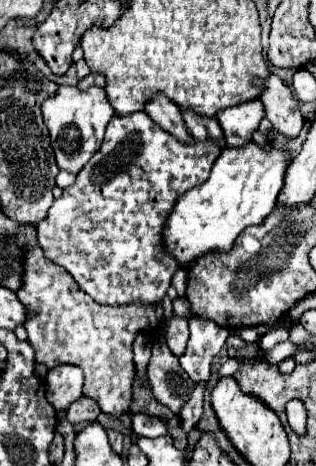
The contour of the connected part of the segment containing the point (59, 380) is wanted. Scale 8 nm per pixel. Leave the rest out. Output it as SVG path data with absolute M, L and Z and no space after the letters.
M59 365L51 369L45 377L47 401L51 401L55 411L65 411L73 401L81 397L83 373L73 365Z

